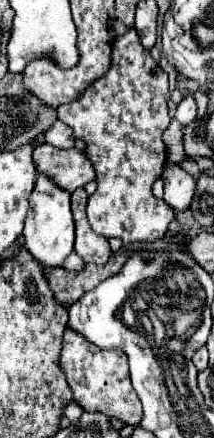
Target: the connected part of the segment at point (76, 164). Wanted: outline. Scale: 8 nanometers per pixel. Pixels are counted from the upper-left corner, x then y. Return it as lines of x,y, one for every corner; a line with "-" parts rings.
44,142
34,148
34,162
38,172
46,172
52,180
56,180
60,188
68,192
84,188
96,178
94,166
90,164
88,156
84,152
78,152
76,148
60,150

